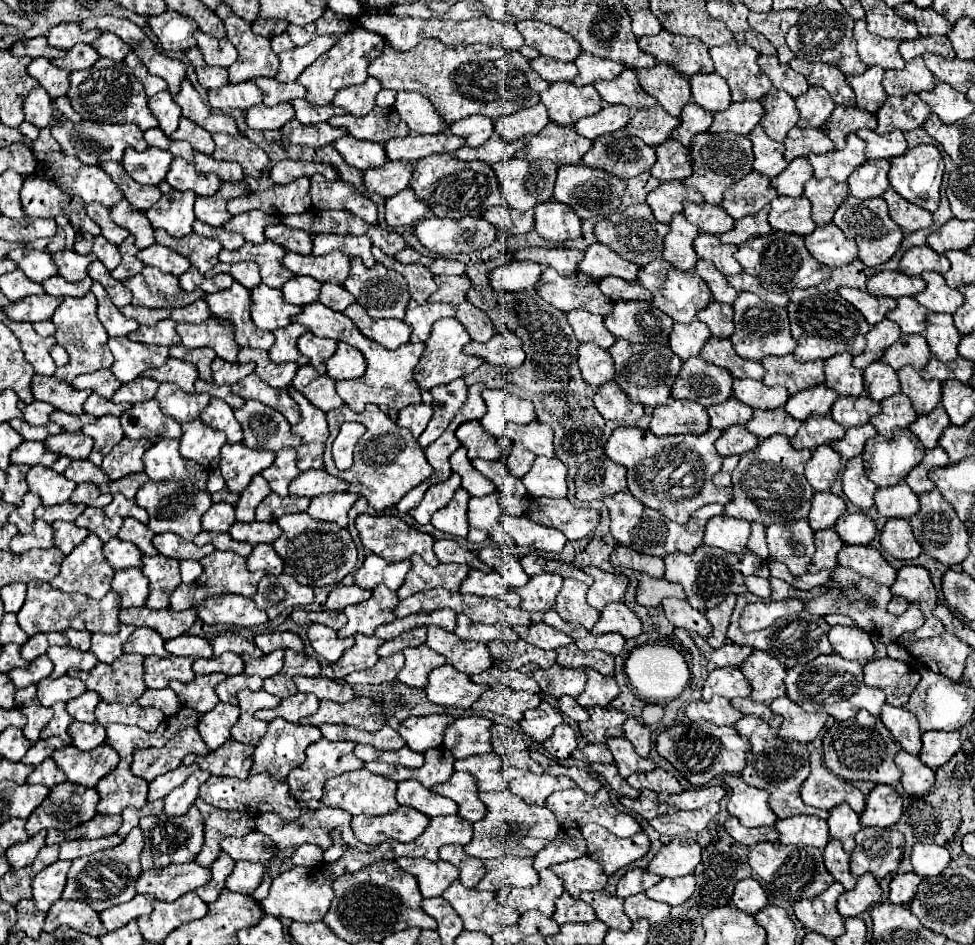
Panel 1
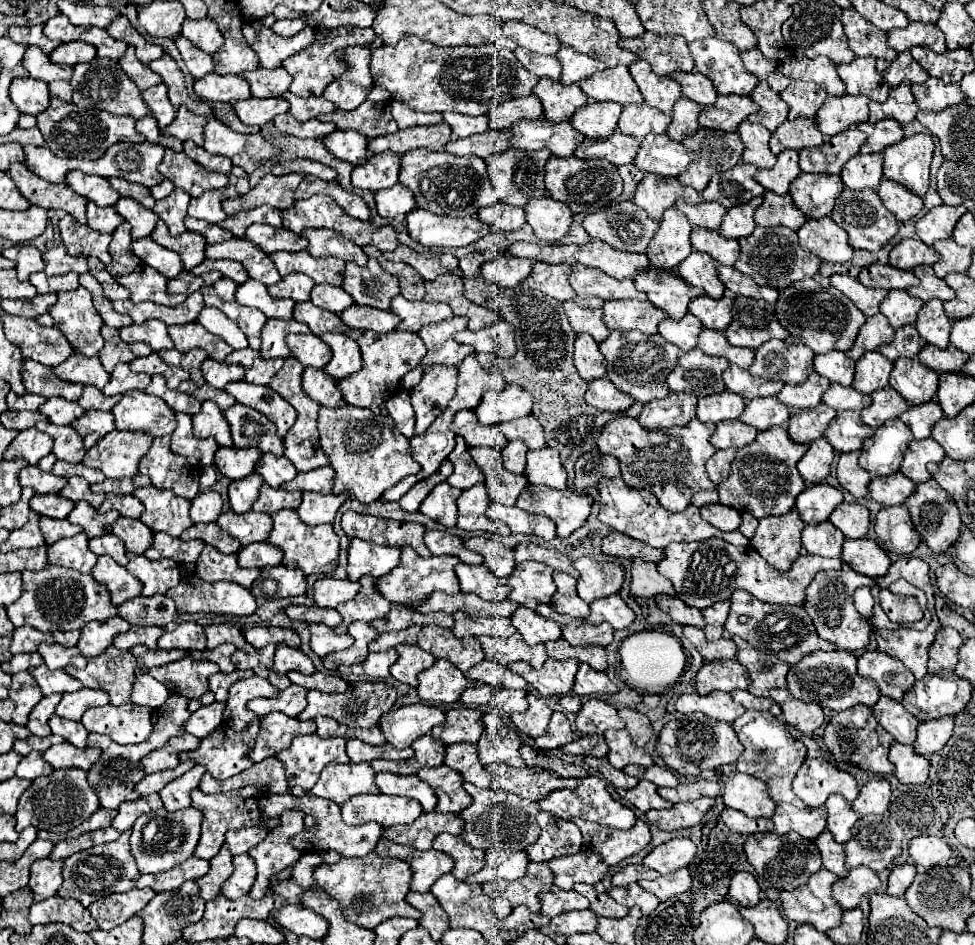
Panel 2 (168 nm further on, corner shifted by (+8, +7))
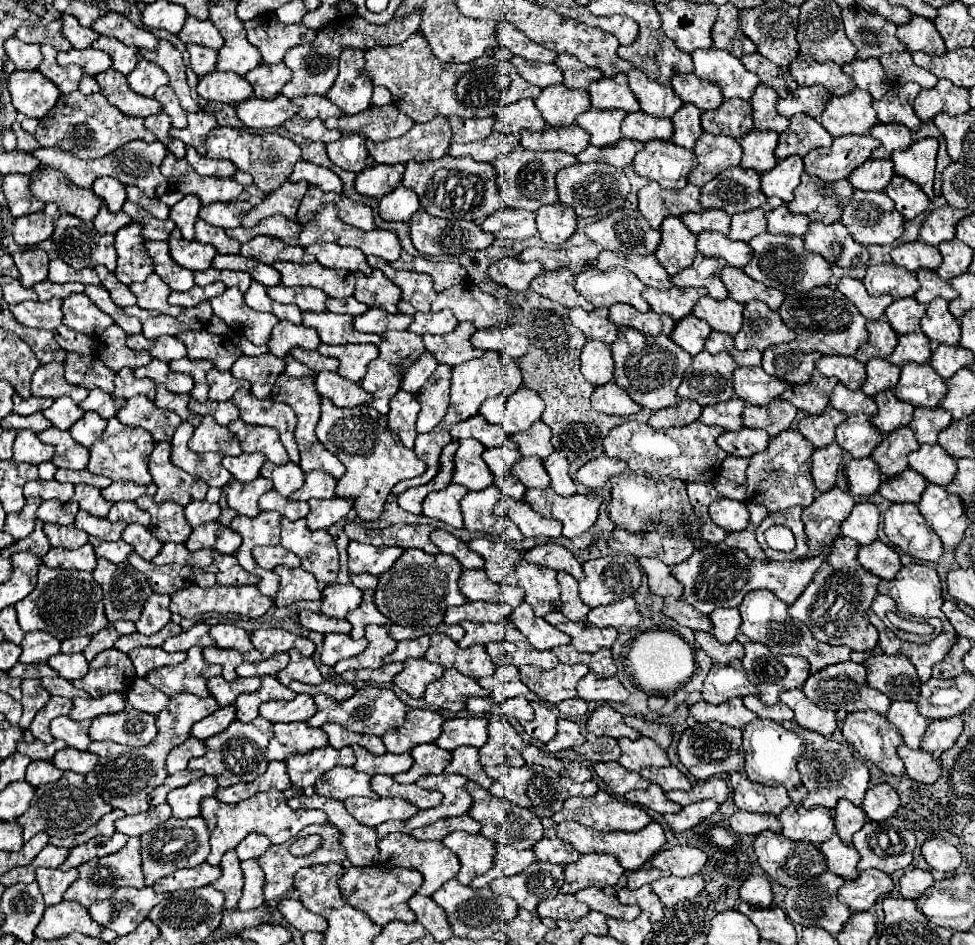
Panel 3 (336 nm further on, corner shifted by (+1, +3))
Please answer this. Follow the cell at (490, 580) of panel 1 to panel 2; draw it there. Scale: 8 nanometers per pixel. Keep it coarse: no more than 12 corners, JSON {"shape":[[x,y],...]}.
{"shape":[[459,563],[455,573],[463,593],[503,601],[509,587],[501,585],[487,565]]}

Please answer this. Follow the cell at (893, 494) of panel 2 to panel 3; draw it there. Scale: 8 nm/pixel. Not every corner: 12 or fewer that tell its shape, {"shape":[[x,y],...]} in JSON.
{"shape":[[914,469],[880,485],[892,503],[918,503],[926,479]]}

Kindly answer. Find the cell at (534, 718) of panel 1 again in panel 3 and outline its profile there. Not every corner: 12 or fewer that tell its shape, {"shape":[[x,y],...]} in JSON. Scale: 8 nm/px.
{"shape":[[532,701],[534,719],[522,729],[548,743],[556,735],[556,715],[540,701]]}

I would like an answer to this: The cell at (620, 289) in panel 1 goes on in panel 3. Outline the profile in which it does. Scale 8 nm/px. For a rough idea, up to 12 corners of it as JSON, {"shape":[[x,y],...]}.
{"shape":[[622,267],[576,275],[576,291],[594,307],[628,303],[648,311],[644,283]]}

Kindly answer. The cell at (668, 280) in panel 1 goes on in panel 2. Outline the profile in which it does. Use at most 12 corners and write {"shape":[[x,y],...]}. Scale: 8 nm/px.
{"shape":[[649,265],[633,277],[647,299],[681,319],[701,289]]}

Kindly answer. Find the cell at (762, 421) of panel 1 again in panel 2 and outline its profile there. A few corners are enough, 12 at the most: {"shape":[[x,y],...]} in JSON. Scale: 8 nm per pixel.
{"shape":[[775,397],[745,405],[739,421],[765,431],[783,425],[789,409]]}

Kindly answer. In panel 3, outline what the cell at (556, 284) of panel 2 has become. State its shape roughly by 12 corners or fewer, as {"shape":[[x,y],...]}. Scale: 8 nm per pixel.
{"shape":[[566,269],[542,271],[530,287],[564,307],[594,309]]}

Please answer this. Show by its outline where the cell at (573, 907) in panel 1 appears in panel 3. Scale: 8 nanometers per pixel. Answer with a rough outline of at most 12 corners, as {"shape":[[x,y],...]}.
{"shape":[[558,893],[538,905],[538,915],[578,921],[588,907],[574,895]]}

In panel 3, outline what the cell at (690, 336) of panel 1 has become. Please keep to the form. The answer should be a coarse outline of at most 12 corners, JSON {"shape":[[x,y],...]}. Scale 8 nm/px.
{"shape":[[696,315],[680,319],[672,339],[690,355],[704,349],[710,325]]}

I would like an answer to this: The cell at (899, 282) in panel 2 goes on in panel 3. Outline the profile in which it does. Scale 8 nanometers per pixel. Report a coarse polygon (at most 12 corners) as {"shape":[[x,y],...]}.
{"shape":[[874,265],[866,269],[870,295],[912,297],[918,279],[904,267]]}

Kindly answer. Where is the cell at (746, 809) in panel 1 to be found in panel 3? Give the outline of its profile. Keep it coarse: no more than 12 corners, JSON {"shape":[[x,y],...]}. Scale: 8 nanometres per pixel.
{"shape":[[740,777],[734,803],[744,811],[780,815],[792,801],[784,787]]}

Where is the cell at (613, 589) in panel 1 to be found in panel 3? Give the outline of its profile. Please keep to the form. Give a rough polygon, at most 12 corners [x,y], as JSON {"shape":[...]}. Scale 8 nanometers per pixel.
{"shape":[[624,555],[582,565],[580,599],[598,607],[630,597],[642,573]]}

